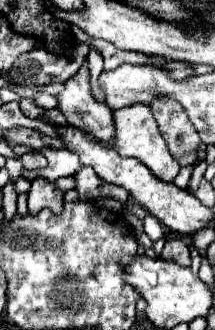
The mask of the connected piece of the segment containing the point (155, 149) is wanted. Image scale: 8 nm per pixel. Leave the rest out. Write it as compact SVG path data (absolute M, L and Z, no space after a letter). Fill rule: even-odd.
M126 106L126 108L120 108L120 110L114 112L114 122L116 122L114 150L120 156L132 156L132 158L140 160L162 182L174 182L176 174L180 172L180 166L172 158L172 154L168 152L168 146L166 146L164 138L158 132L158 126L156 126L156 120L154 120L150 108L148 106Z

